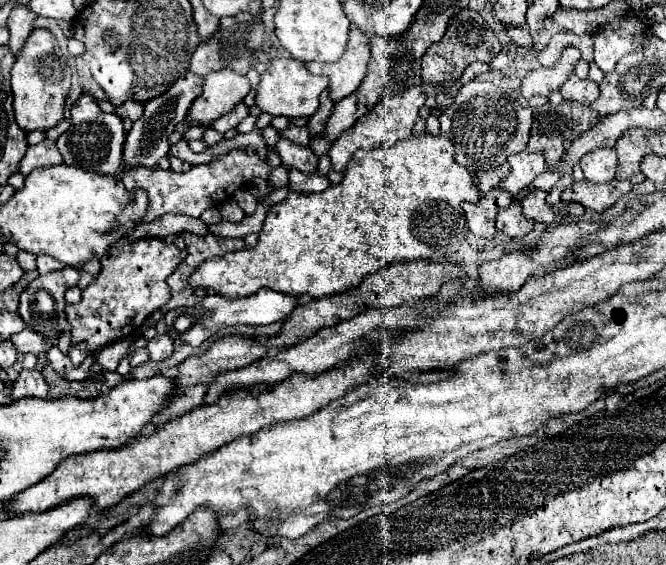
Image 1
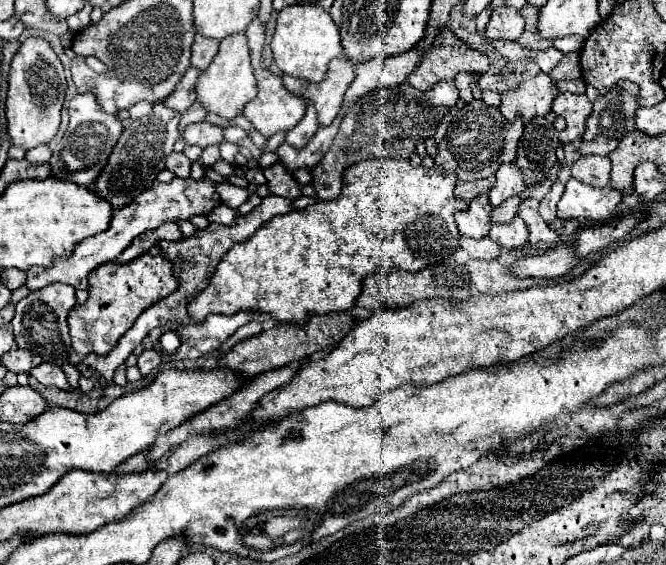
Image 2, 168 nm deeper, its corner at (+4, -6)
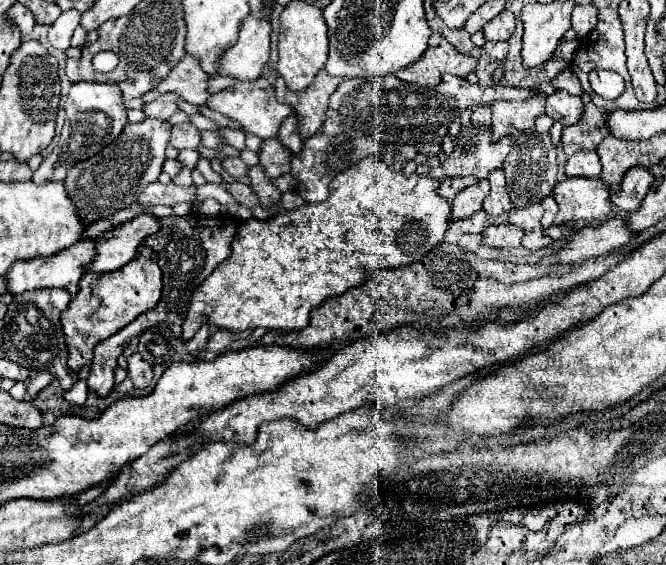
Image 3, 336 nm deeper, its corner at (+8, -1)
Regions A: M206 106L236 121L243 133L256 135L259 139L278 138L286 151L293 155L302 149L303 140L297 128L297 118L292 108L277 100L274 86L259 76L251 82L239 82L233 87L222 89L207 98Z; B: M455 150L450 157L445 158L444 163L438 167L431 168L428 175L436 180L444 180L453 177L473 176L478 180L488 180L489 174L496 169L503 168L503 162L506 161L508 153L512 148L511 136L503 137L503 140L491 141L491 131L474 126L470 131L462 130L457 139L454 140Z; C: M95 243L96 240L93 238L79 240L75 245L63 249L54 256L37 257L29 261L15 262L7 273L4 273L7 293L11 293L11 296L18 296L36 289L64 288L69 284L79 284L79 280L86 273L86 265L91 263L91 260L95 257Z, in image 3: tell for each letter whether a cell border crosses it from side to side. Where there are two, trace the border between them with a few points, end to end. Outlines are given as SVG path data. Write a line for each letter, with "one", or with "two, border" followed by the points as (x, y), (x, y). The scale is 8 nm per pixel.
A: two, border (293, 115), (290, 114), (280, 123), (277, 130), (278, 137)
B: one
C: one

